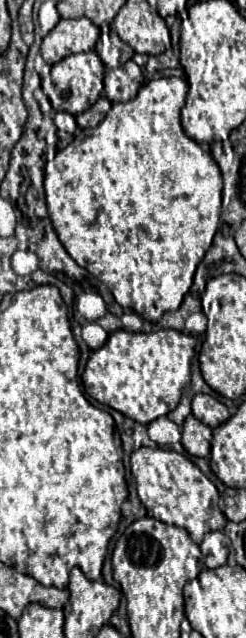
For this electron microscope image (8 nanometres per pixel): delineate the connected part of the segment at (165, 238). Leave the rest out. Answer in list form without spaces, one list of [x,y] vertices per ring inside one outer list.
[[[159,78],[159,80],[145,82],[133,100],[113,104],[113,108],[109,110],[109,114],[105,116],[105,120],[99,126],[85,130],[83,138],[75,138],[65,150],[57,152],[57,156],[53,160],[49,160],[45,166],[47,208],[49,208],[49,216],[51,216],[53,228],[57,230],[61,244],[65,246],[69,256],[79,266],[83,266],[89,274],[97,276],[111,290],[117,304],[121,304],[123,308],[135,310],[141,318],[145,318],[149,322],[159,322],[165,312],[175,312],[181,306],[183,296],[189,292],[189,288],[193,284],[195,268],[203,260],[205,252],[211,246],[211,240],[213,240],[217,226],[219,226],[219,214],[221,214],[223,180],[221,180],[219,166],[211,158],[211,154],[207,154],[195,140],[191,140],[183,132],[181,122],[179,122],[179,112],[181,112],[181,106],[185,104],[187,92],[189,92],[189,84],[181,78]]]

